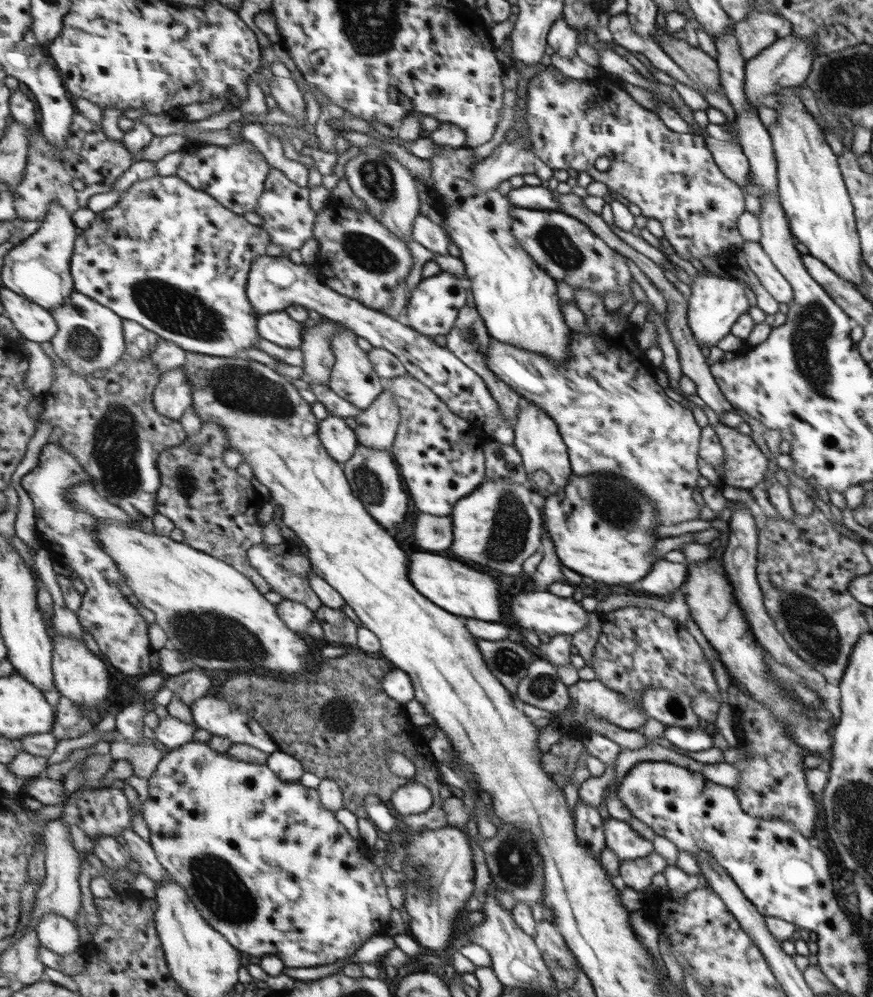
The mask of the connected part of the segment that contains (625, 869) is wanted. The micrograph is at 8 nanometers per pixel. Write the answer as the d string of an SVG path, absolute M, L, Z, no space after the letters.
M654 851L643 858L623 860L618 866L619 883L637 892L644 892L651 884L651 876L663 872L666 866L665 859Z

